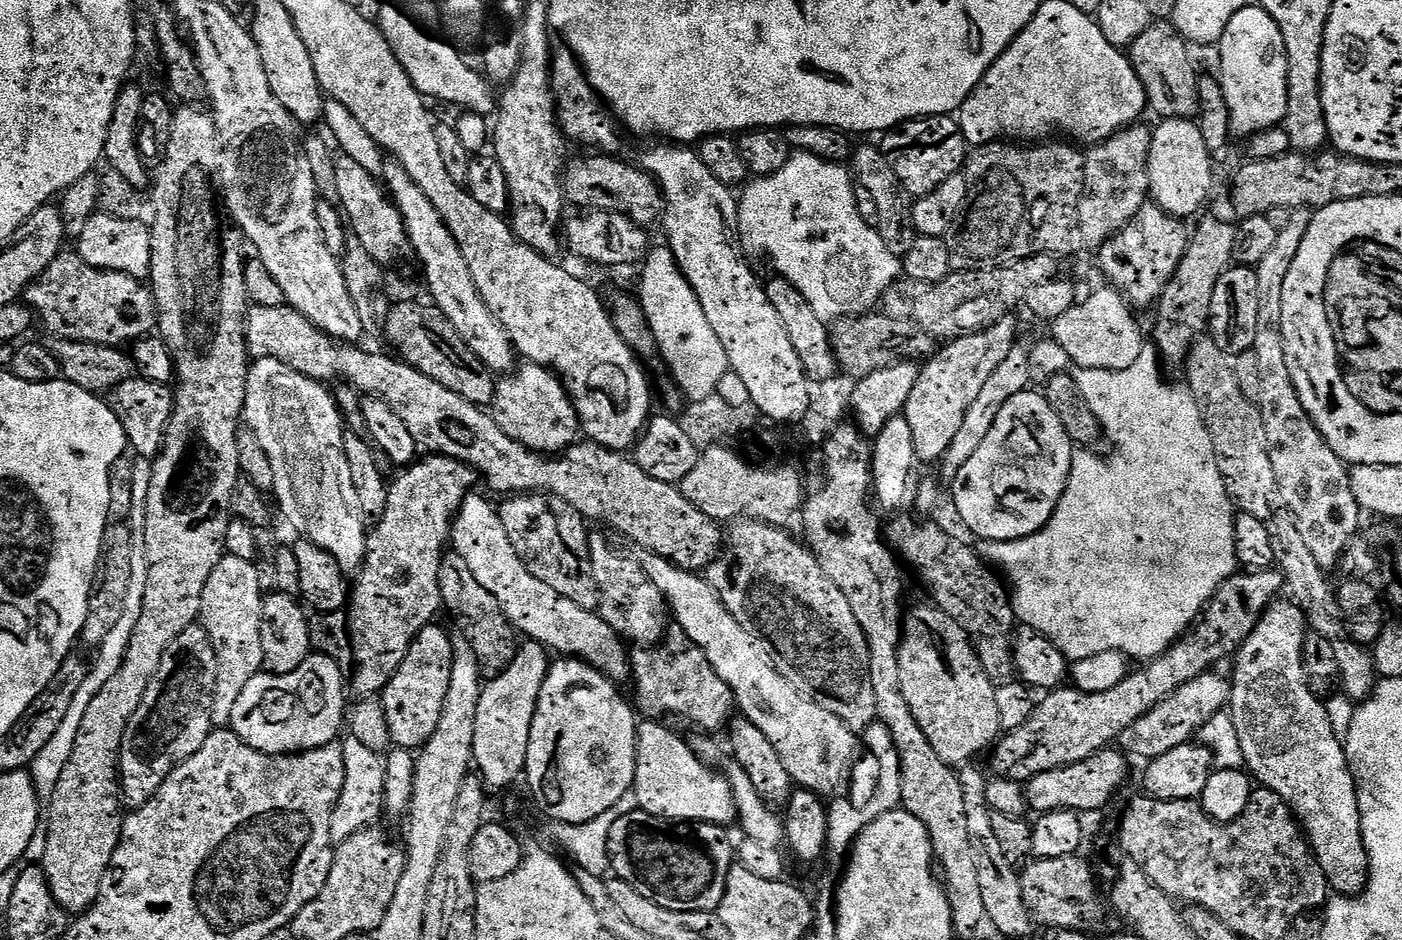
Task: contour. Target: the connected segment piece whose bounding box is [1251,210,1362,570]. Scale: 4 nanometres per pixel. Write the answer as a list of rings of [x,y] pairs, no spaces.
[[[1297,211],[1290,223],[1278,230],[1278,239],[1270,254],[1254,265],[1258,274],[1258,330],[1254,330],[1252,353],[1258,358],[1258,370],[1262,378],[1262,390],[1258,390],[1258,401],[1262,426],[1266,426],[1266,446],[1270,450],[1270,466],[1274,466],[1274,478],[1278,478],[1278,490],[1285,508],[1296,520],[1301,538],[1319,566],[1331,570],[1341,563],[1349,542],[1359,533],[1362,513],[1349,484],[1343,460],[1330,450],[1316,424],[1298,398],[1298,390],[1290,378],[1286,366],[1286,354],[1282,342],[1282,286],[1294,258],[1298,258],[1298,246],[1308,233],[1309,213]]]

